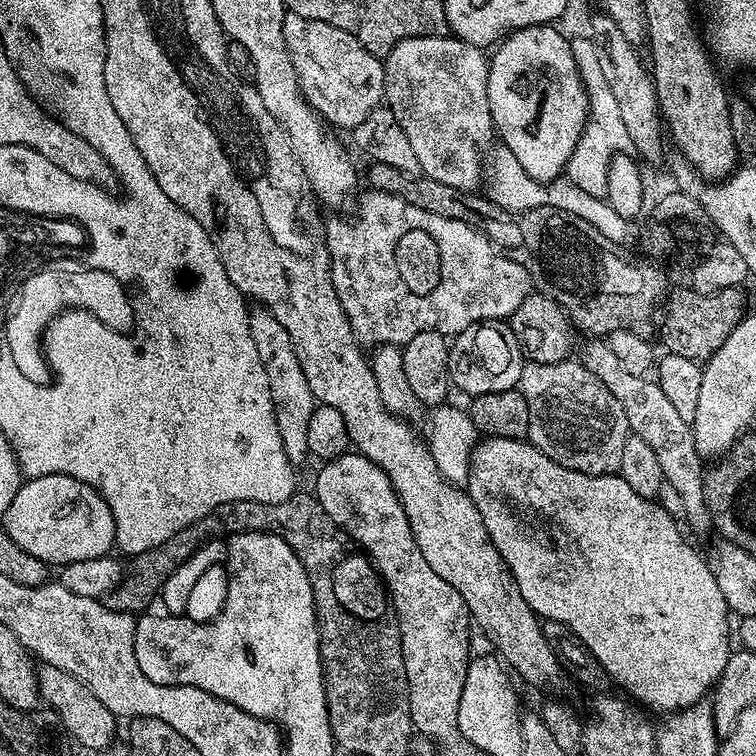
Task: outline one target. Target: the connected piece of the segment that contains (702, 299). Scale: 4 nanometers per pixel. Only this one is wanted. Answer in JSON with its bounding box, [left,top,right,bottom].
[660,286,746,362]

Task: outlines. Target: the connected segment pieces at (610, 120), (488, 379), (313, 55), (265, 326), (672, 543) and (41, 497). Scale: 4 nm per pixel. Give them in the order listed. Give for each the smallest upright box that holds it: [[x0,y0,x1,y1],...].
[[566,36,632,198],[448,320,524,396],[282,12,384,130],[248,306,318,466],[466,436,730,714],[2,474,116,566]]

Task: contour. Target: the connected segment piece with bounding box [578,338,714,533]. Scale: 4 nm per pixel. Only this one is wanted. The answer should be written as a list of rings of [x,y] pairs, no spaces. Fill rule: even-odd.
[[[592,338],[587,342],[589,344],[585,346],[584,353],[578,356],[579,363],[594,373],[602,386],[606,386],[610,394],[614,394],[614,398],[618,398],[628,419],[631,435],[640,436],[642,442],[648,443],[654,450],[658,466],[662,466],[664,482],[674,486],[674,491],[682,497],[683,519],[688,520],[694,531],[711,533],[714,525],[704,493],[706,464],[696,449],[691,423],[679,416],[678,410],[674,410],[655,379],[630,374],[628,365],[620,361],[618,354],[614,354],[611,343],[600,338]]]

